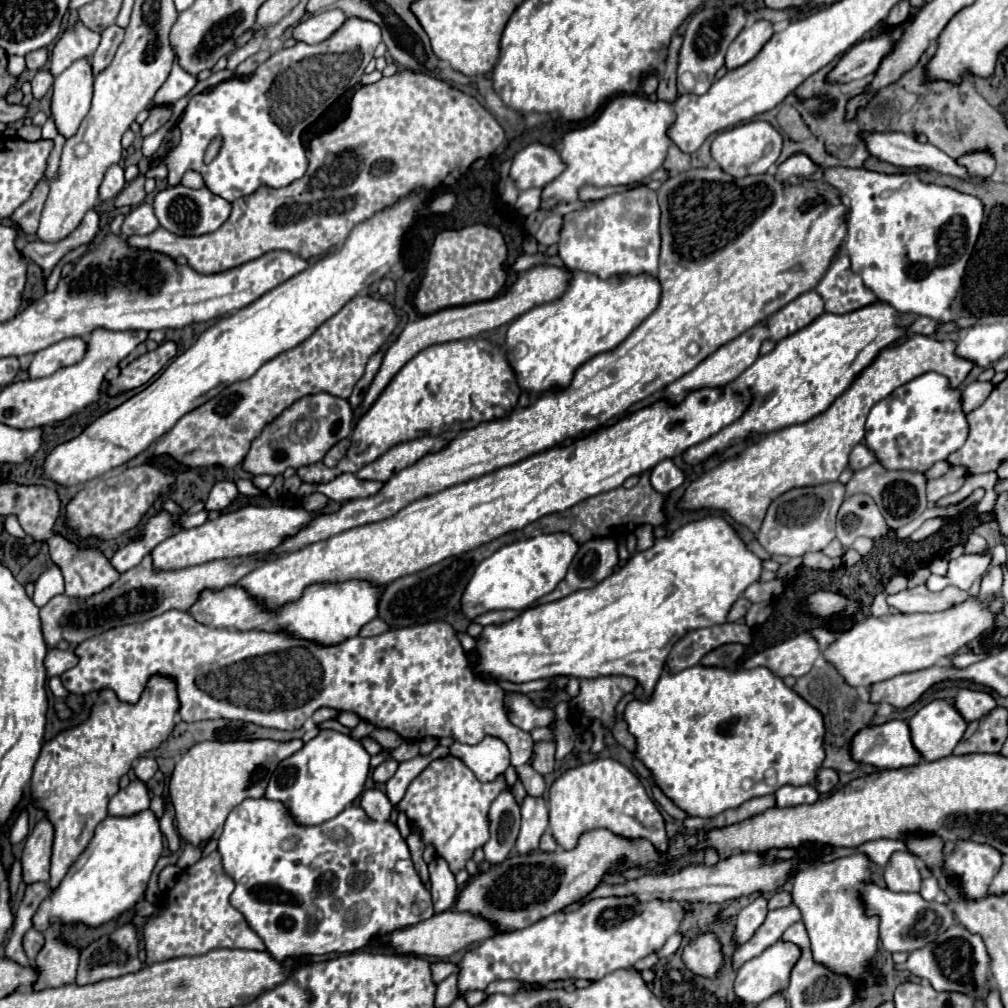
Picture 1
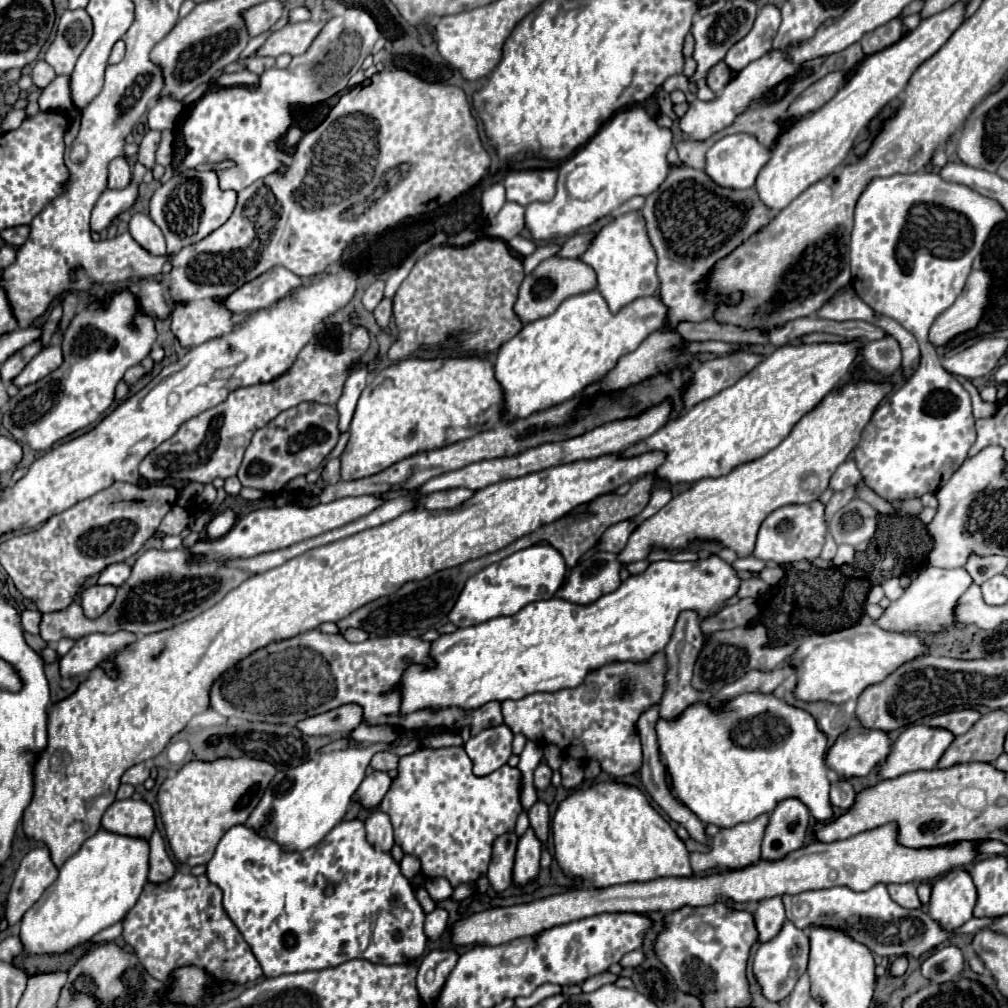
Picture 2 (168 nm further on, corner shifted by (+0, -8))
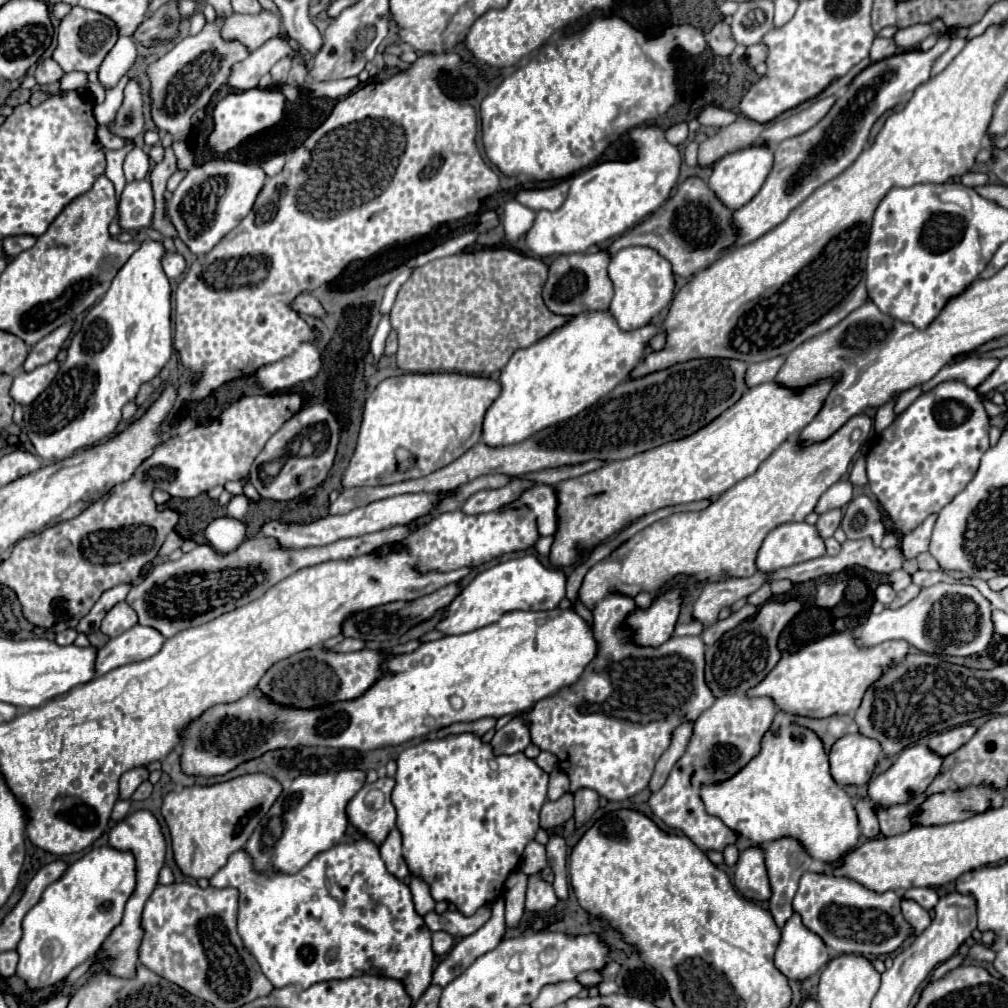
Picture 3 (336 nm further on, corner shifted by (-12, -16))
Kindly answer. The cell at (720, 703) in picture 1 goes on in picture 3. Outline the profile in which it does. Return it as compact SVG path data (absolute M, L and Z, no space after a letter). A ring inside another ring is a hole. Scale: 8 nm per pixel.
M797 724L797 728L779 728L779 732L767 730L765 736L761 738L759 754L755 758L751 758L747 762L747 766L741 768L729 780L705 784L699 780L697 774L693 774L691 782L699 790L705 810L711 816L721 818L723 824L727 828L731 828L737 836L745 836L757 844L765 844L765 842L777 840L781 836L793 836L793 838L801 840L801 844L805 844L805 850L815 860L833 864L833 862L841 860L857 844L859 834L861 834L851 798L831 778L829 756L823 748L821 738L813 730L803 728L799 724Z

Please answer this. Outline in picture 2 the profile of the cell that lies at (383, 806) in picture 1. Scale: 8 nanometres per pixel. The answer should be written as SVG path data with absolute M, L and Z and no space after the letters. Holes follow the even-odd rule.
M373 810L371 816L365 820L365 830L367 830L367 840L381 852L391 852L393 848L393 828L389 816L381 810Z

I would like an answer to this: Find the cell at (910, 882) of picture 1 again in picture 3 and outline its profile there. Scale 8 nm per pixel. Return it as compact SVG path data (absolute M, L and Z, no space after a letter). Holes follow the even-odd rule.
M899 892L899 896L901 896L901 910L905 912L905 918L909 920L909 924L913 924L915 932L921 934L921 932L931 924L929 912L927 912L923 906L919 906L915 900L905 898L903 892Z

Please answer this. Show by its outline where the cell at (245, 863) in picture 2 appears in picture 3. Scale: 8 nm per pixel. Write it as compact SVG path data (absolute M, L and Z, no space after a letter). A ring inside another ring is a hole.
M359 838L351 844L341 842L337 846L333 846L331 850L325 850L321 854L317 854L303 870L299 870L297 874L261 874L259 870L255 870L253 858L245 852L245 850L237 850L235 854L229 856L227 864L209 880L209 884L213 888L237 888L239 890L239 916L237 916L237 926L239 926L239 936L243 938L245 948L257 958L261 972L271 980L271 984L275 988L283 988L283 986L299 986L299 988L309 988L315 982L325 982L325 980L337 980L337 978L351 978L351 976L359 976L359 974L379 974L379 976L387 976L387 978L395 978L395 980L403 980L405 988L409 992L409 996L413 998L413 1002L417 1002L417 998L427 990L427 986L431 984L431 972L433 972L433 962L435 962L435 954L431 948L431 932L423 920L421 914L417 914L415 906L413 906L413 894L409 890L409 886L395 878L393 874L387 872L381 856L379 856L379 848L373 840L369 838Z

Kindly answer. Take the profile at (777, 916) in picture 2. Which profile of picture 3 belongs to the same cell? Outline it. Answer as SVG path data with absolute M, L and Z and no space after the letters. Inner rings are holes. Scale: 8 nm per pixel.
M779 838L779 840L771 840L765 844L765 864L767 864L767 872L769 872L769 880L771 880L771 898L769 898L769 912L775 920L775 924L779 928L783 928L787 924L787 920L793 916L793 910L791 910L791 902L793 902L793 896L797 892L797 884L801 880L801 876L805 872L809 872L813 868L813 858L805 852L803 844L795 838Z

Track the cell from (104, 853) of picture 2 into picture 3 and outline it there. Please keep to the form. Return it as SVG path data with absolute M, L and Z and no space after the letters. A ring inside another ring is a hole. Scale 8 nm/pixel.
M111 846L89 850L71 864L65 876L53 882L23 922L23 938L17 946L17 974L29 988L45 988L69 976L73 968L95 954L105 938L121 924L125 902L135 892L135 856Z

